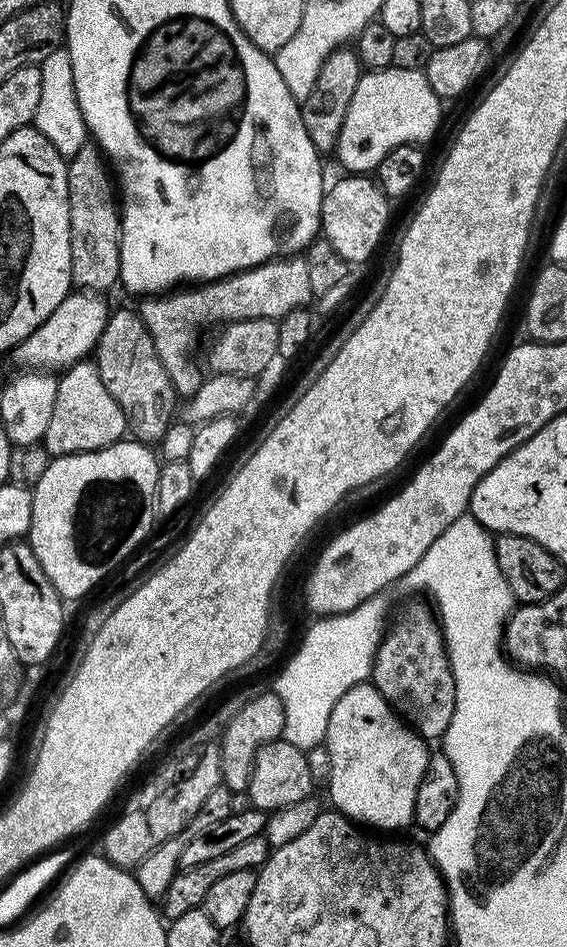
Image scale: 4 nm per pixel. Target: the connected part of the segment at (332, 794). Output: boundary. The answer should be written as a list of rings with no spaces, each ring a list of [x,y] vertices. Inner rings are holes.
[[[371,682],[355,684],[334,702],[326,747],[332,767],[326,791],[335,811],[357,825],[372,830],[385,828],[388,834],[413,823],[414,798],[418,798],[418,782],[426,774],[430,748],[415,728],[396,715]]]

